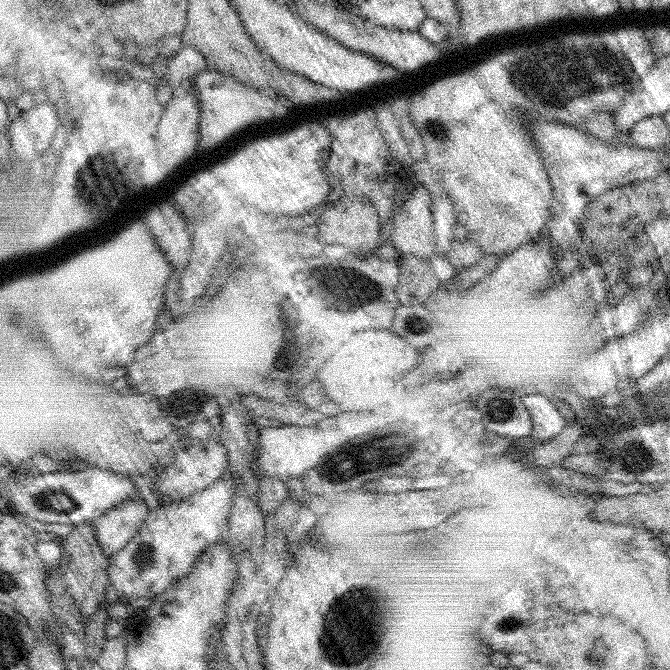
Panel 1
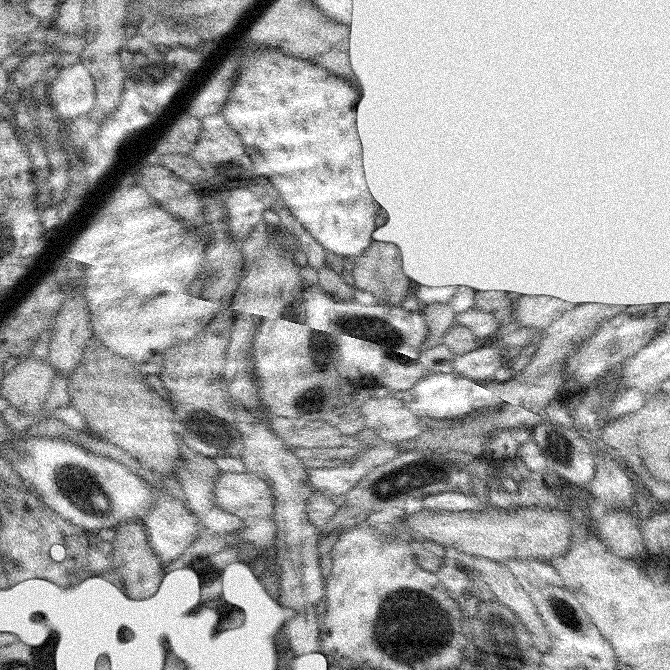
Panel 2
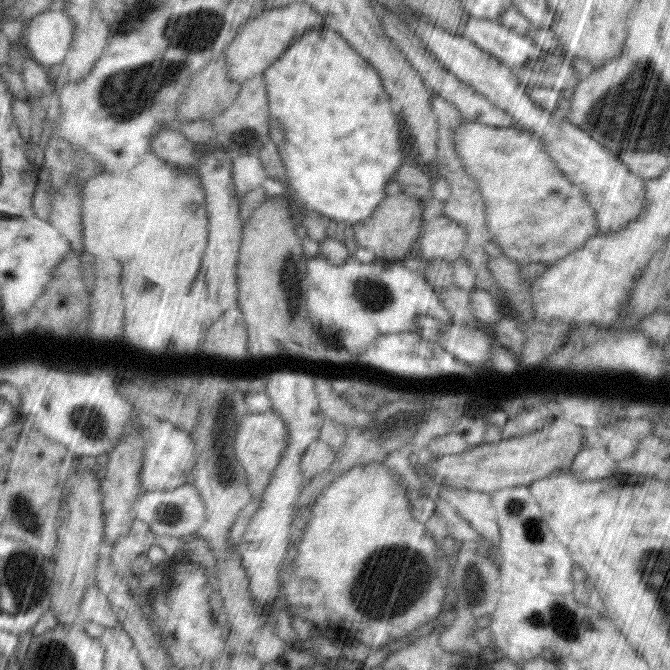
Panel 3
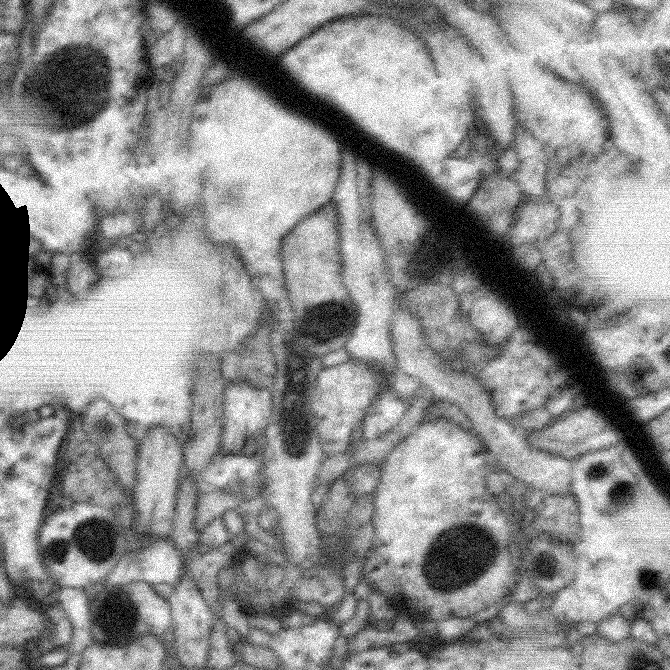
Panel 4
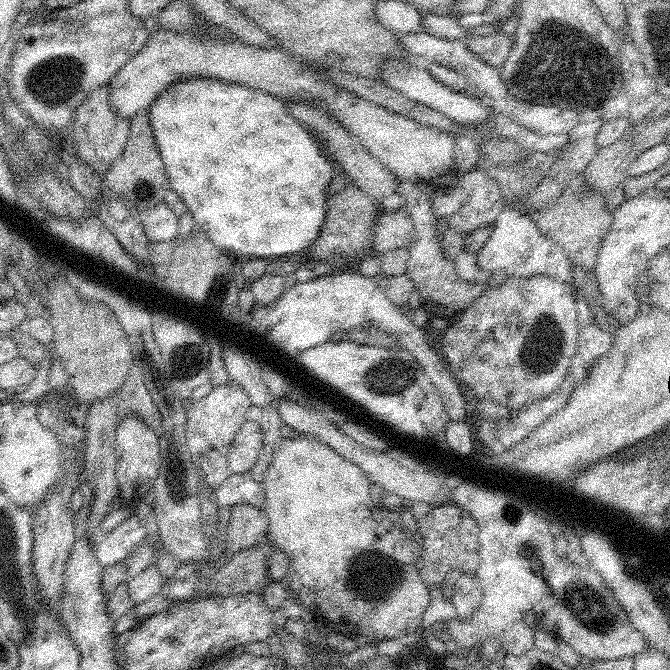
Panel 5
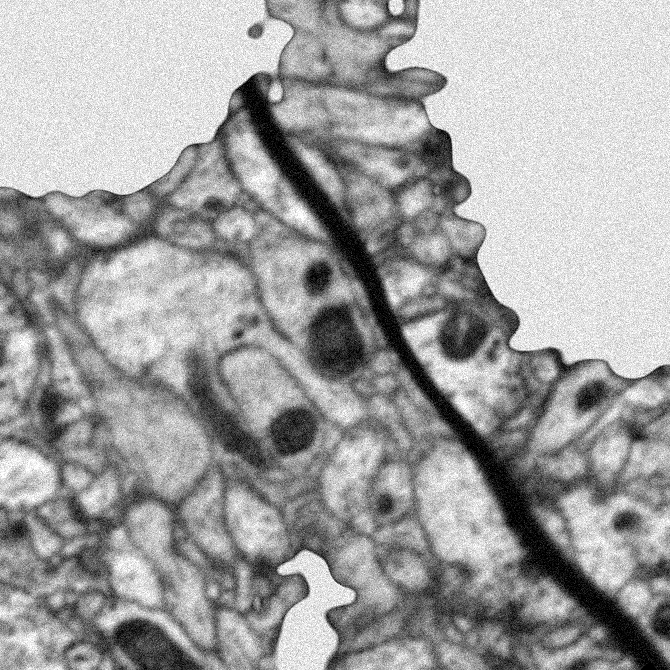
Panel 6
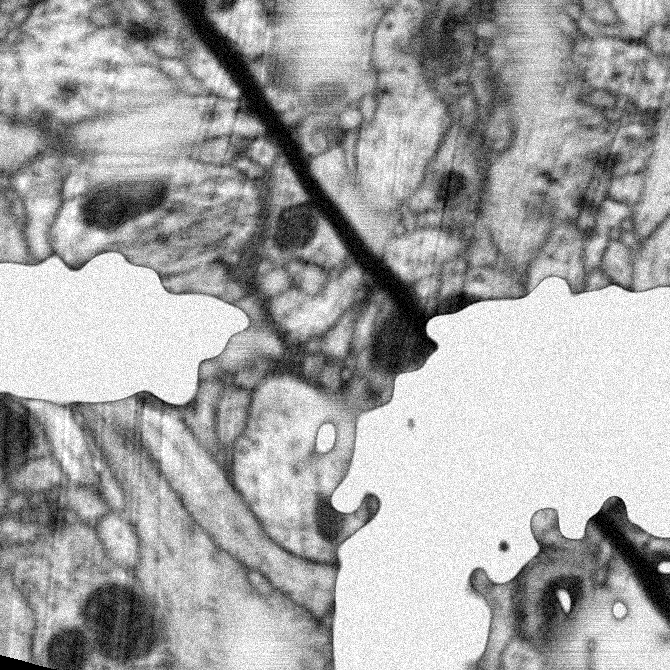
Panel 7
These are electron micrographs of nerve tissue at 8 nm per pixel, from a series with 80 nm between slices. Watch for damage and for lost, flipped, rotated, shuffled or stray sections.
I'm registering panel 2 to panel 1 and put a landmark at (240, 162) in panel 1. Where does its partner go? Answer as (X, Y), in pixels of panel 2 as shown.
(295, 179)

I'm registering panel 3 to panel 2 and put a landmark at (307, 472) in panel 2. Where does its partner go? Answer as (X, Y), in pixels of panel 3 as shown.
(318, 412)

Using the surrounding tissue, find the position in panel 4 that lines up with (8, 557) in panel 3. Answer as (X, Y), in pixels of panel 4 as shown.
(82, 523)

